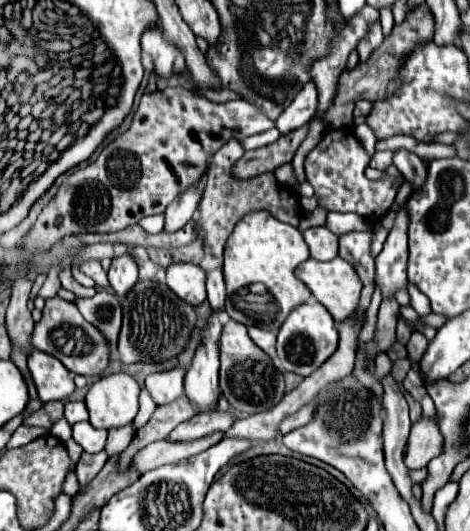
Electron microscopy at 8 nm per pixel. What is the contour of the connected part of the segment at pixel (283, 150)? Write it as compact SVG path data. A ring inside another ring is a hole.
M307 126L281 136L277 142L273 142L269 146L245 152L243 158L239 158L239 162L233 166L233 178L249 180L257 174L273 172L281 164L291 162L299 144L305 140L305 136L307 136Z

